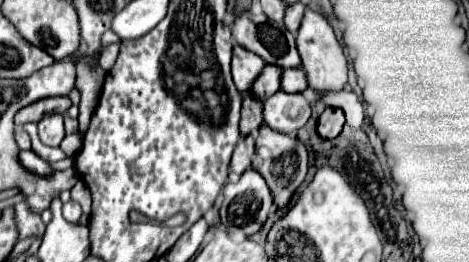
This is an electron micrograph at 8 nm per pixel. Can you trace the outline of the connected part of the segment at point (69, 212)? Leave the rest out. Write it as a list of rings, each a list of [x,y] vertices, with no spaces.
[[[68,201],[68,203],[64,203],[64,207],[62,207],[62,215],[64,215],[64,219],[66,219],[66,221],[72,221],[72,223],[76,223],[76,221],[82,217],[80,205],[78,205],[78,203],[74,203],[74,201]]]

